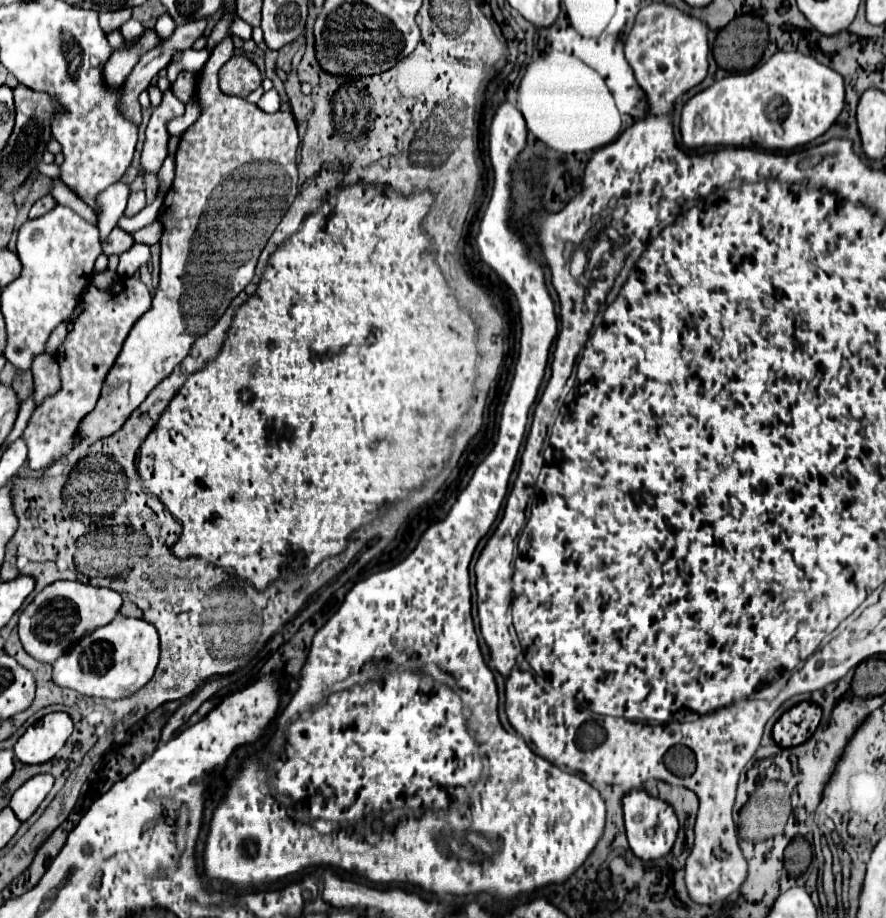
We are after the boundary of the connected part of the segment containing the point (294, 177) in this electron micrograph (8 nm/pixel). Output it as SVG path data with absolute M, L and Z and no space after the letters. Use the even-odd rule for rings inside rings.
M226 36L210 54L204 68L196 74L194 98L202 106L198 120L180 136L176 152L176 178L158 214L162 224L160 284L152 298L152 308L130 330L116 366L106 376L102 398L96 408L82 420L80 442L96 442L96 438L114 434L126 418L136 410L148 392L162 382L188 354L196 338L206 334L224 314L232 298L236 298L254 276L254 268L268 238L296 198L298 182L298 130L292 112L268 114L256 104L240 96L224 94L218 86L218 70L234 54L234 42Z

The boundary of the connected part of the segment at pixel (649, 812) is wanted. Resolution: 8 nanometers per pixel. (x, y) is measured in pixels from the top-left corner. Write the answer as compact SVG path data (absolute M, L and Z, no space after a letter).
M630 792L624 798L624 822L626 822L626 834L628 834L628 842L632 852L640 858L640 860L658 860L664 858L670 850L672 844L678 836L678 818L674 814L674 810L658 798L648 796L646 792Z

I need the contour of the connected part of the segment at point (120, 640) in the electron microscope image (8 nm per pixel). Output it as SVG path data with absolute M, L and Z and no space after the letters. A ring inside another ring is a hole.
M116 616L114 622L100 626L86 638L78 640L72 650L68 650L54 668L54 682L64 688L72 688L84 696L98 696L120 700L132 696L140 690L156 672L160 658L158 632L150 622L138 618Z

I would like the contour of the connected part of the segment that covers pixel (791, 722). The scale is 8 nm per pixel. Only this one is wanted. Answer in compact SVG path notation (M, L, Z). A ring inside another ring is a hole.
M800 702L792 706L788 712L780 716L780 720L774 724L774 740L782 748L790 748L796 744L806 742L818 728L822 718L822 708L814 702Z

